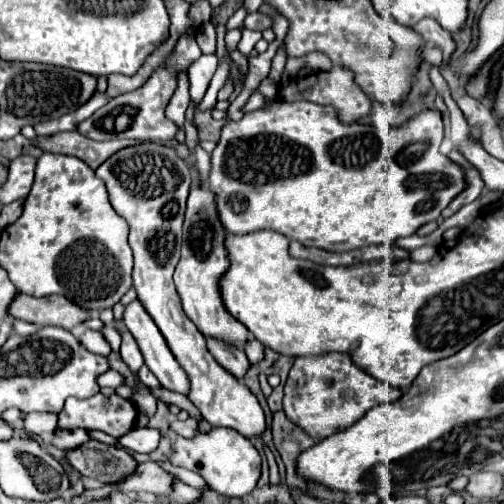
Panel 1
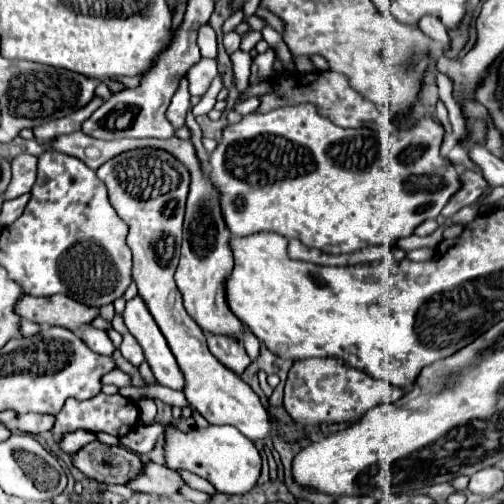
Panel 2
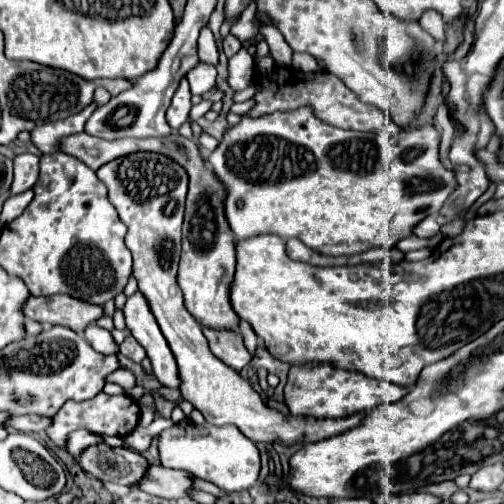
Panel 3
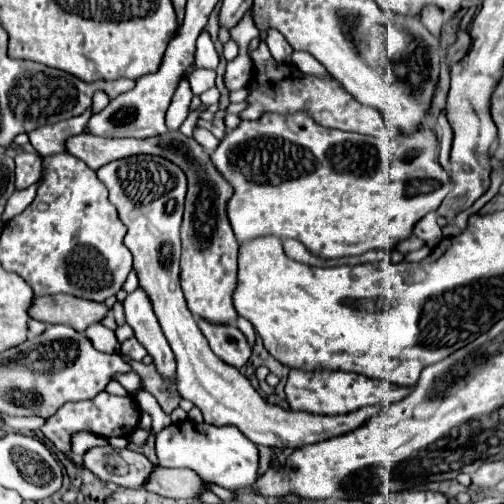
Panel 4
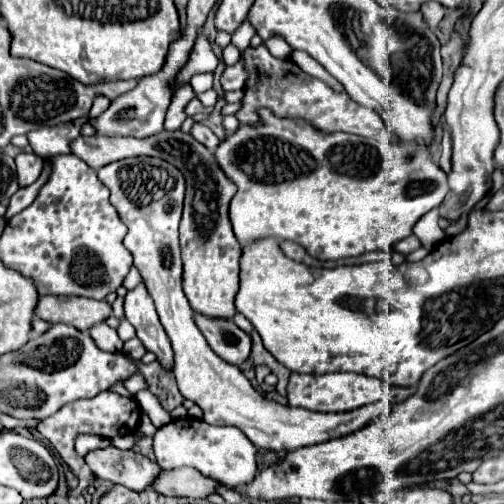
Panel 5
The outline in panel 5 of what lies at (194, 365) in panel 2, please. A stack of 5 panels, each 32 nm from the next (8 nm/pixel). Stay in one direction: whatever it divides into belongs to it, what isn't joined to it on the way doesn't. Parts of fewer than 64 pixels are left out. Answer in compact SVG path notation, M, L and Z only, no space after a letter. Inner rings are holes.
M138 156L106 164L98 170L98 178L110 190L110 202L118 210L120 220L128 226L124 246L134 256L134 266L138 268L142 282L154 300L160 322L172 342L178 390L186 400L192 400L202 408L204 422L216 426L236 426L252 440L254 446L280 452L352 434L366 426L372 418L388 414L388 402L368 404L352 412L324 414L282 406L260 396L240 368L226 364L212 352L204 336L200 336L200 330L194 324L194 312L182 292L182 262L178 242L178 224L182 218L182 200L186 190L182 172L166 160Z

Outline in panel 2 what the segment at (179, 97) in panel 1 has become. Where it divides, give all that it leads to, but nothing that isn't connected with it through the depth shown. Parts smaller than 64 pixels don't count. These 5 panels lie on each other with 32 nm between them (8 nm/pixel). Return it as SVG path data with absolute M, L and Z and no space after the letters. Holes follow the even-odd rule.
M186 76L180 80L180 86L176 90L176 94L172 96L172 102L166 110L166 118L172 122L174 128L182 128L184 126L184 118L186 112L190 108L190 92L188 92L188 80Z

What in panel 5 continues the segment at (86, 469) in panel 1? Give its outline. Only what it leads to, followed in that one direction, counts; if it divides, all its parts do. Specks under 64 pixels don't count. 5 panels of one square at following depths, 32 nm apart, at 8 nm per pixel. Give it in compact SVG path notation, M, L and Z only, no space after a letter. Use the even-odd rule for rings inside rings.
M114 446L92 450L84 456L86 466L96 478L112 484L126 486L130 490L146 490L160 472L156 462L134 450L118 450Z

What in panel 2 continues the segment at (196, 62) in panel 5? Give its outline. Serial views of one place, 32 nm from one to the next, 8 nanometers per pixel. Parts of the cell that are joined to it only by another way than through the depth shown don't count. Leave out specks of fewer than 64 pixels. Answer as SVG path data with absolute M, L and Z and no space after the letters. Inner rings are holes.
M204 24L198 32L198 46L202 56L210 56L216 58L216 34L214 28L210 24Z

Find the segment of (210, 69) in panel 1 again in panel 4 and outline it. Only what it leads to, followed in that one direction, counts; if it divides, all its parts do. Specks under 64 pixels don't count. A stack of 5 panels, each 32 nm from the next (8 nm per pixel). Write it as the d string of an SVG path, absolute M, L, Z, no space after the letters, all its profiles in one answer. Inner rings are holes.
M194 68L188 74L188 82L190 82L194 94L202 94L202 92L210 90L214 86L214 78L216 78L216 70L212 70L212 68Z

